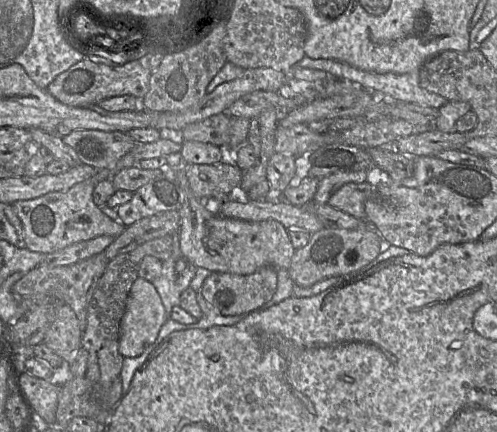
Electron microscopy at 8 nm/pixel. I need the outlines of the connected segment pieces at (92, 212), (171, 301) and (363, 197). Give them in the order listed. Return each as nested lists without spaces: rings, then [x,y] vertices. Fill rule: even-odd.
[[[130,150],[113,167],[98,170],[90,179],[78,183],[66,191],[51,192],[36,199],[11,204],[23,227],[25,248],[32,252],[49,254],[98,236],[116,238],[120,235],[125,227],[120,222],[111,220],[95,205],[93,190],[100,181],[109,180],[120,170],[135,165],[136,159]]]
[[[173,260],[162,261],[162,271],[159,277],[151,283],[157,289],[162,303],[169,315],[172,308],[179,306],[181,293],[191,286],[197,268],[190,265],[183,274],[178,274]]]
[[[347,183],[329,199],[328,205],[366,221],[365,203],[377,196],[375,187],[369,183]]]

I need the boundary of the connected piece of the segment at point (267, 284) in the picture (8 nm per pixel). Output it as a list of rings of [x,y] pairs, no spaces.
[[[265,266],[249,275],[212,272],[205,279],[201,293],[223,316],[234,316],[262,308],[272,299],[276,289],[277,269],[272,266]]]

